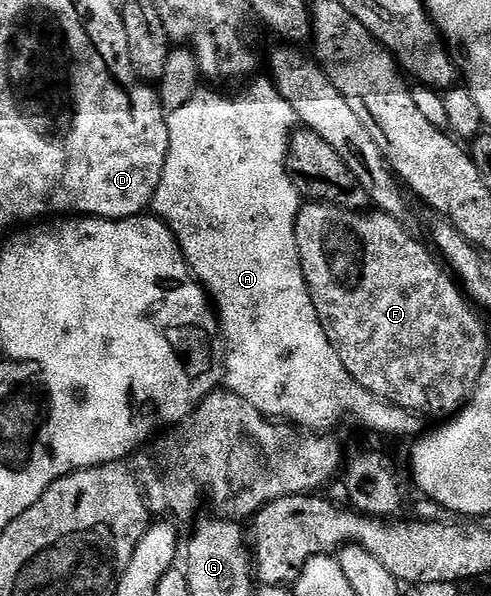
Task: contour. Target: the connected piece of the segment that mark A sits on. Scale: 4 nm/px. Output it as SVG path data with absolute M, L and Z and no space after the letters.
M252 80L247 93L240 97L226 97L223 93L214 93L211 87L200 88L194 93L187 103L179 109L170 110L167 126L169 127L169 151L165 159L165 171L161 175L161 183L155 192L150 208L154 216L160 221L164 221L173 231L177 243L187 260L187 266L195 275L195 280L207 290L214 308L217 310L217 320L221 330L221 336L225 342L225 385L230 392L241 395L257 411L261 411L265 416L272 419L282 419L287 423L294 423L304 431L331 431L331 428L338 423L342 417L352 417L359 425L364 425L367 429L372 429L375 433L385 433L389 437L411 437L418 439L428 432L429 421L421 413L414 413L405 407L397 407L388 401L381 401L369 391L353 387L353 382L347 376L345 367L329 339L325 335L325 327L315 310L315 304L311 298L311 292L307 286L307 280L303 274L303 264L301 255L297 247L297 235L295 234L295 224L299 218L301 208L301 198L299 195L299 185L296 178L292 177L291 170L287 168L287 158L291 147L291 134L295 132L300 124L299 116L293 111L291 104L275 90L274 84L270 80Z

